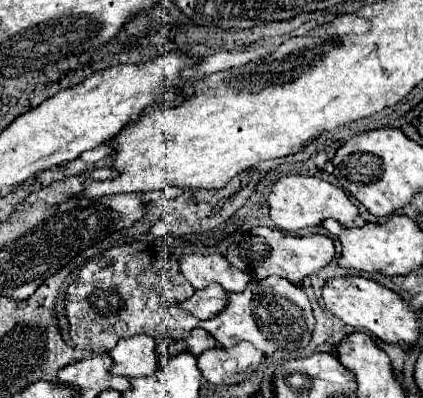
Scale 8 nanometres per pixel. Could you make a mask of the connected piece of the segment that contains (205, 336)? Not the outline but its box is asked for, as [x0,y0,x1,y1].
[186,328,216,356]

